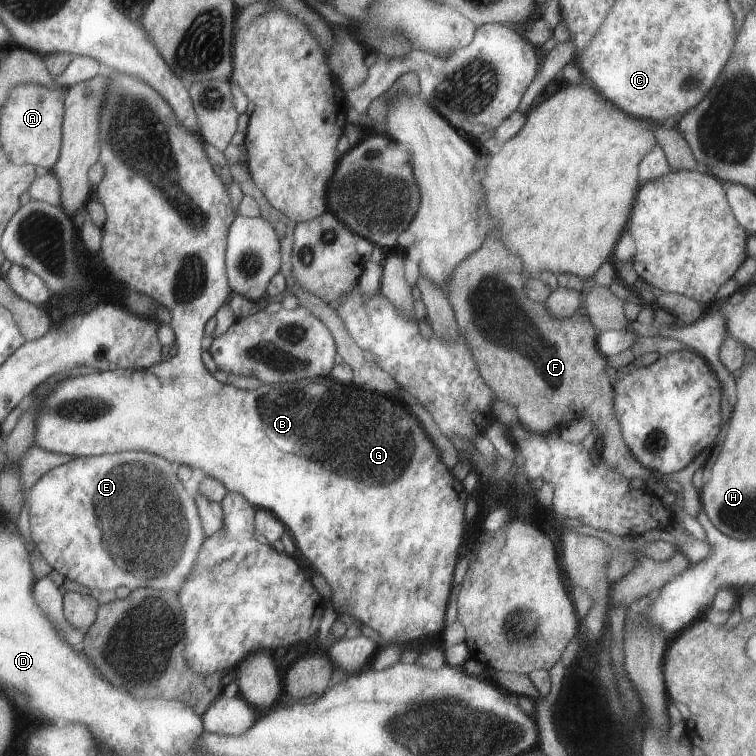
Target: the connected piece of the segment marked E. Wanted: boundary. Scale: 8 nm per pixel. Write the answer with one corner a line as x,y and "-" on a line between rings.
132,451
102,456
76,457
62,466
57,466
43,474
42,478
39,478
38,482
30,490
27,490
27,501
30,504
29,522
31,523
32,540
35,542
37,549
42,553
44,560
54,570
65,578
90,588
90,590
115,591
119,586
126,586
126,588
132,590
144,587
178,592
182,588
182,582
188,578
188,574
190,574
190,570
192,570
192,566
196,562
198,552
200,552
207,536
204,528
202,528
202,520
200,520
194,497
186,492
184,484
178,478
176,473
178,467
179,464
176,464
176,462
168,462
165,458
154,456
154,454

